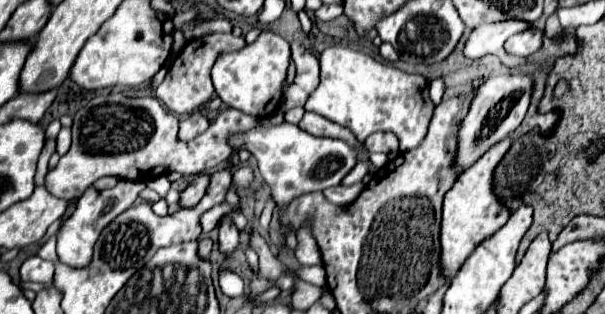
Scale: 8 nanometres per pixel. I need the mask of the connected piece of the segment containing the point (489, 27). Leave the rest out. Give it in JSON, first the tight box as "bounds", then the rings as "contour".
{"bounds":[463,19,529,69],"contour":[[[509,19],[509,21],[501,21],[501,23],[485,23],[485,25],[479,25],[465,41],[465,47],[463,47],[463,57],[465,59],[481,59],[485,55],[497,55],[503,64],[511,69],[519,68],[520,65],[526,63],[526,58],[520,58],[505,53],[503,49],[503,43],[527,29],[529,23],[523,23],[523,21],[515,21],[515,19]]]}

